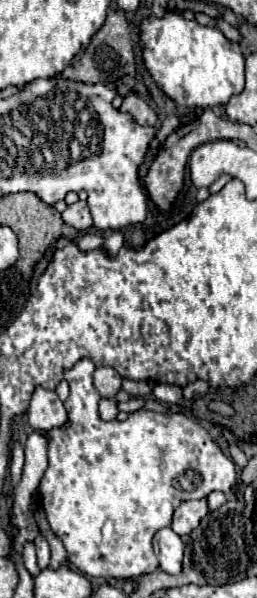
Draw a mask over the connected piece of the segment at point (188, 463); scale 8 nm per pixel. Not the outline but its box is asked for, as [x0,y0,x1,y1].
[38,359,236,581]

